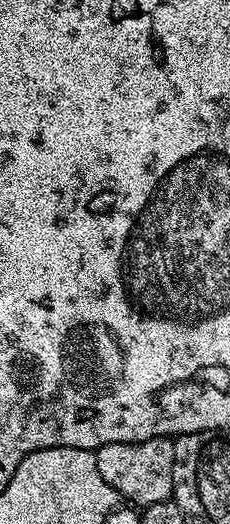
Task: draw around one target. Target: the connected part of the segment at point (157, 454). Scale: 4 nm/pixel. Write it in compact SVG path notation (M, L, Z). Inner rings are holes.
M156 436L138 444L108 444L96 449L99 474L130 505L144 506L163 502L173 495L173 463L175 450L173 440L168 436Z

